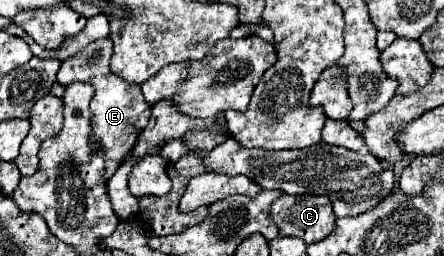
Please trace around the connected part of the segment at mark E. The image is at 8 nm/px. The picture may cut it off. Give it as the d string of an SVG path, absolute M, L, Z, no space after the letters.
M100 39L90 45L86 45L82 51L66 59L57 73L57 81L62 85L80 81L90 83L96 89L96 95L90 103L90 109L94 113L94 141L104 147L106 151L106 177L110 179L122 159L132 151L138 135L148 125L150 119L150 105L144 103L140 85L134 87L132 83L126 83L124 79L118 79L110 71L110 57L112 57L112 43L110 39Z

